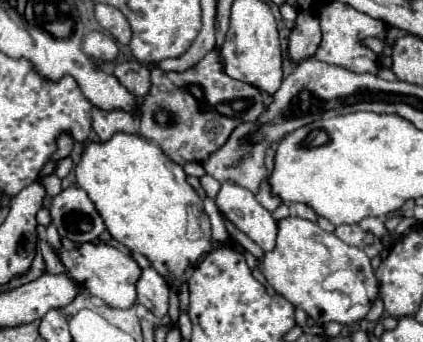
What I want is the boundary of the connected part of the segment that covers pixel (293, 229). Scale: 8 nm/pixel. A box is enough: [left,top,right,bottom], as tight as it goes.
[259,217,379,325]

